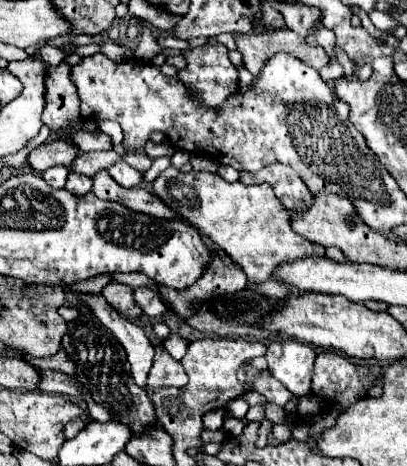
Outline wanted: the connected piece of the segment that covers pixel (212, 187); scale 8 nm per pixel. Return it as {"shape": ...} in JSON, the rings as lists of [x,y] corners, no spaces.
{"shape":[[[169,167],[153,181],[153,191],[179,217],[211,237],[211,241],[245,271],[251,283],[259,285],[271,279],[283,263],[325,255],[323,245],[293,231],[291,213],[277,199],[271,185],[243,185],[241,181],[227,183],[215,173],[179,173],[175,167]]]}

